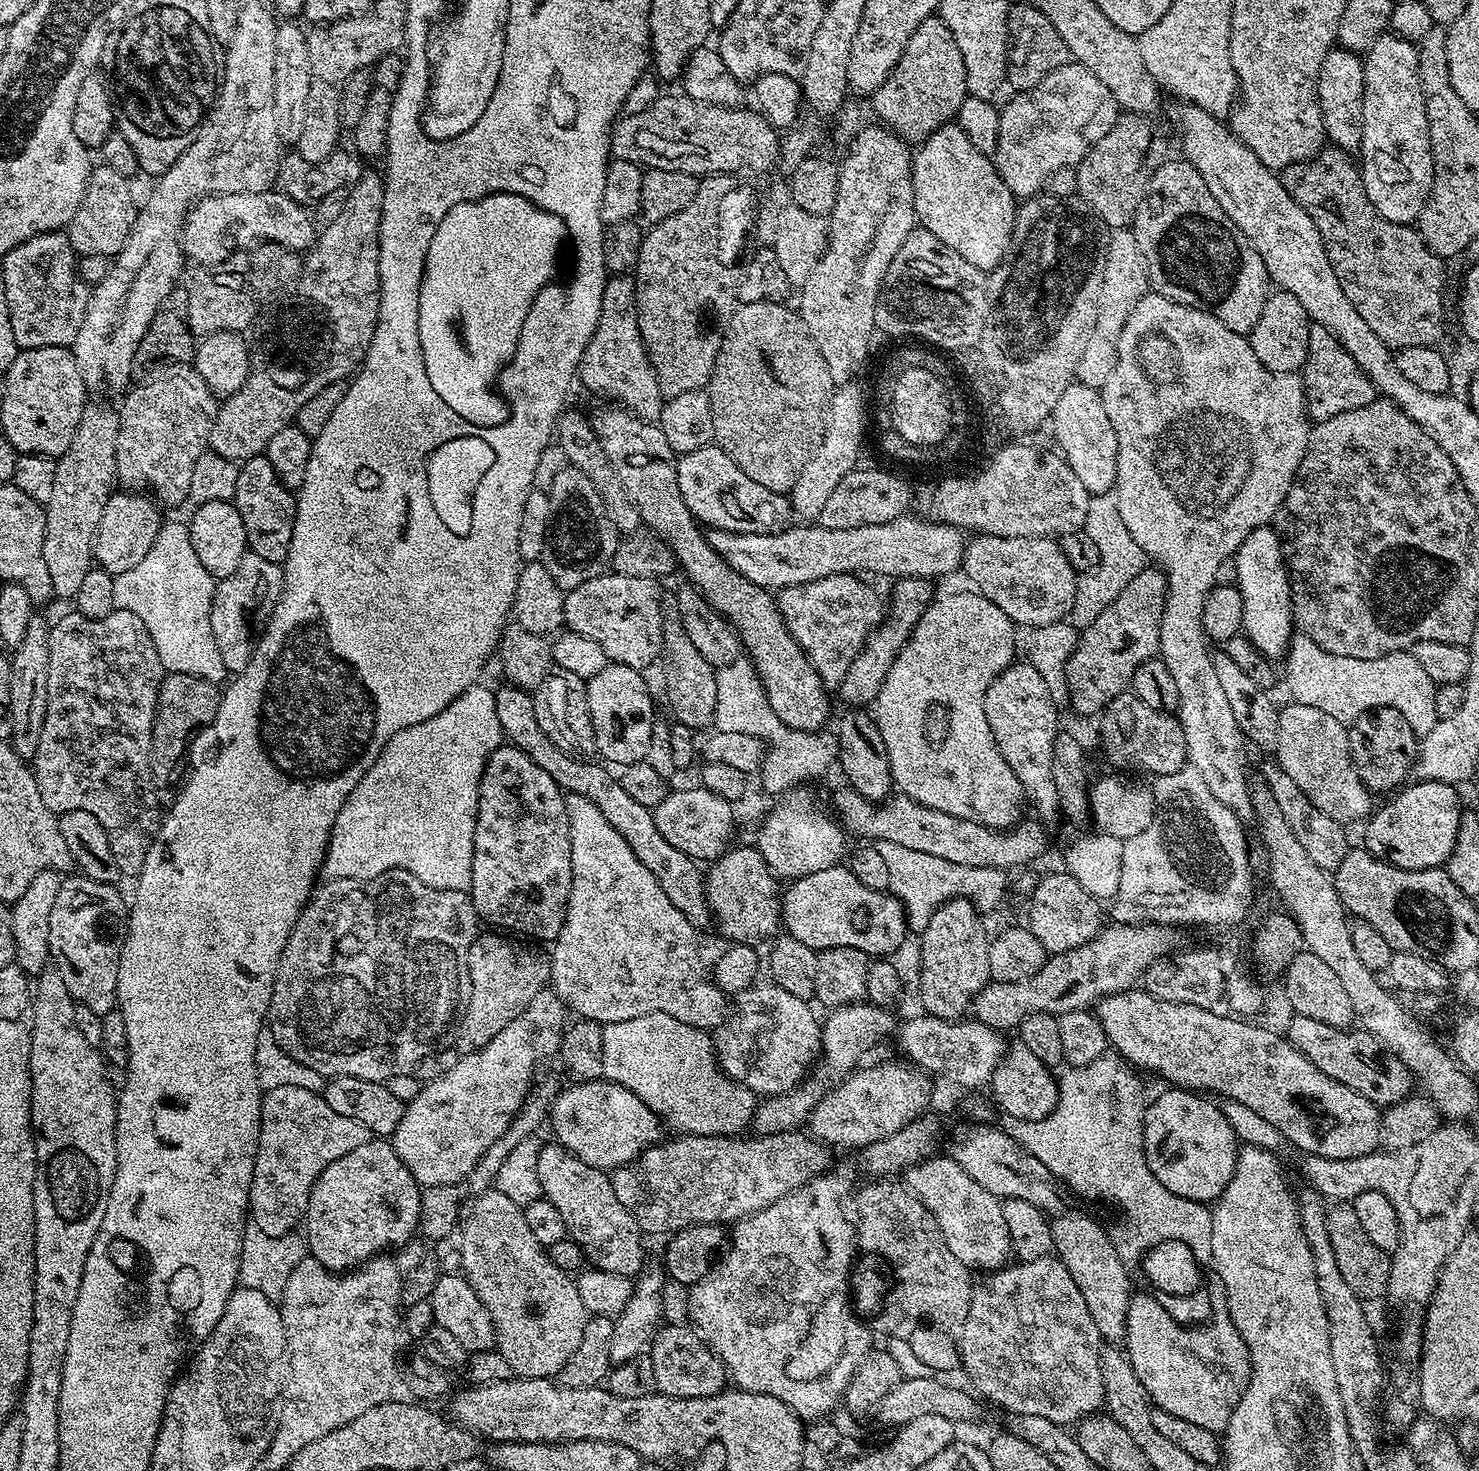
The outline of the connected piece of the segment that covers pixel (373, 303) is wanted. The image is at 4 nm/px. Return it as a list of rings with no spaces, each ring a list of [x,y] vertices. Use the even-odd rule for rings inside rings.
[[[361,171],[355,184],[347,189],[346,195],[348,195],[348,198],[345,200],[340,213],[325,228],[323,225],[322,231],[317,235],[315,244],[307,249],[306,255],[303,257],[300,278],[294,288],[294,291],[296,291],[296,304],[288,304],[285,308],[278,309],[277,312],[268,312],[264,316],[264,321],[259,321],[260,337],[257,338],[256,344],[254,340],[254,347],[251,349],[252,369],[250,374],[246,378],[242,390],[238,390],[233,396],[227,397],[219,405],[216,413],[216,425],[212,428],[208,443],[211,451],[227,460],[243,462],[261,455],[267,449],[270,438],[274,438],[274,434],[278,434],[278,430],[289,427],[295,421],[298,410],[302,410],[302,406],[306,406],[306,402],[310,402],[310,398],[314,398],[314,394],[318,394],[318,390],[326,390],[326,386],[347,381],[363,365],[364,358],[368,355],[370,342],[374,338],[374,330],[380,317],[380,215],[382,214],[382,202],[384,201],[383,175],[379,171]]]

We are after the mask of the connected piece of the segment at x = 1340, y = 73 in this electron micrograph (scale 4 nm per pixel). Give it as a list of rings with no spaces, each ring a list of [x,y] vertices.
[[[1336,46],[1326,54],[1318,70],[1318,102],[1322,110],[1325,137],[1335,147],[1352,154],[1362,142],[1362,102],[1364,101],[1364,61],[1355,52]]]

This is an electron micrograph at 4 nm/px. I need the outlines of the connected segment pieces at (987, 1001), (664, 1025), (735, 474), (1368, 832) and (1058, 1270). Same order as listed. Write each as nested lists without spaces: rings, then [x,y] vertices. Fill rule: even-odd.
[[[1112,922],[1112,925],[1101,927],[1099,934],[1082,946],[1074,950],[1066,950],[1049,955],[1047,963],[1042,966],[1038,974],[1022,982],[990,982],[987,987],[976,995],[974,1016],[977,1021],[988,1027],[999,1030],[1015,1029],[1030,1014],[1045,1012],[1059,1017],[1070,1010],[1088,1010],[1100,1003],[1106,996],[1113,996],[1119,992],[1135,989],[1144,979],[1144,974],[1155,960],[1160,960],[1177,951],[1180,936],[1175,927],[1167,924],[1153,924],[1151,922]]]
[[[655,1012],[642,1018],[630,1018],[630,1022],[614,1022],[603,1025],[602,1066],[603,1079],[626,1086],[660,1117],[673,1124],[677,1133],[689,1136],[736,1136],[744,1127],[753,1123],[758,1112],[758,1097],[749,1088],[743,1088],[722,1072],[717,1064],[717,1053],[707,1031],[686,1026],[670,1014]]]
[[[718,447],[699,448],[685,452],[677,459],[678,486],[686,506],[701,525],[727,532],[766,534],[785,532],[793,527],[794,513],[787,495],[758,486],[754,478],[746,478],[742,470]]]
[[[1421,780],[1401,787],[1389,799],[1393,799],[1389,804],[1381,808],[1379,805],[1367,817],[1363,825],[1363,847],[1372,856],[1406,870],[1426,870],[1447,865],[1450,850],[1454,850],[1454,838],[1458,838],[1462,811],[1460,796],[1456,792],[1459,791],[1453,785],[1433,780]]]
[[[1047,1254],[1042,1257],[1036,1257],[1033,1260],[1016,1262],[1011,1266],[1005,1266],[993,1271],[989,1276],[992,1277],[990,1277],[981,1288],[979,1285],[979,1287],[973,1291],[972,1305],[968,1311],[968,1317],[962,1325],[964,1337],[961,1335],[958,1340],[958,1347],[962,1357],[962,1368],[963,1371],[968,1371],[968,1376],[972,1379],[973,1386],[971,1385],[971,1387],[975,1389],[985,1401],[987,1401],[986,1399],[993,1400],[993,1402],[1000,1407],[1006,1408],[1007,1413],[1034,1414],[1037,1418],[1050,1418],[1050,1422],[1054,1422],[1055,1424],[1072,1426],[1083,1420],[1086,1416],[1099,1413],[1101,1409],[1105,1407],[1104,1362],[1102,1359],[1102,1347],[1100,1348],[1100,1344],[1102,1345],[1102,1337],[1098,1326],[1094,1324],[1094,1319],[1090,1316],[1090,1310],[1087,1309],[1086,1299],[1083,1298],[1077,1283],[1074,1282],[1074,1278],[1070,1276],[1070,1270],[1063,1264],[1060,1257],[1056,1254]]]

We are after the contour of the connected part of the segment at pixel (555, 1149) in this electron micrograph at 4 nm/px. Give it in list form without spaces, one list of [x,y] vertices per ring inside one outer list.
[[[558,1142],[545,1143],[538,1156],[538,1179],[542,1196],[562,1214],[568,1227],[568,1236],[579,1244],[585,1261],[592,1268],[601,1268],[610,1274],[636,1278],[645,1271],[644,1240],[634,1214],[618,1202],[611,1175],[605,1169],[586,1166],[582,1158],[567,1152]]]

